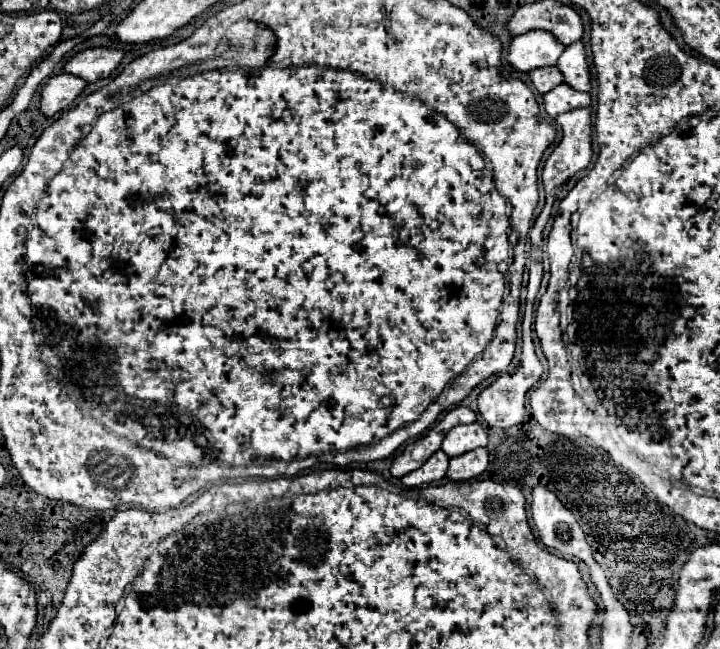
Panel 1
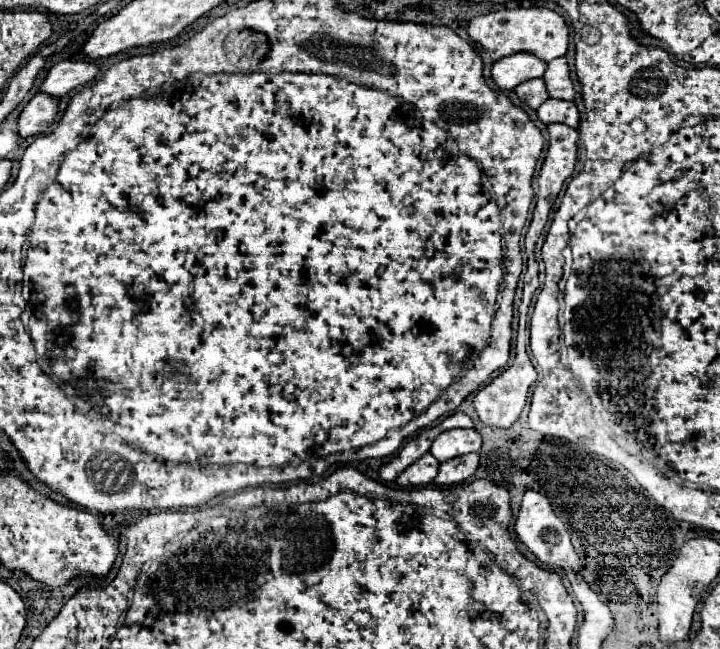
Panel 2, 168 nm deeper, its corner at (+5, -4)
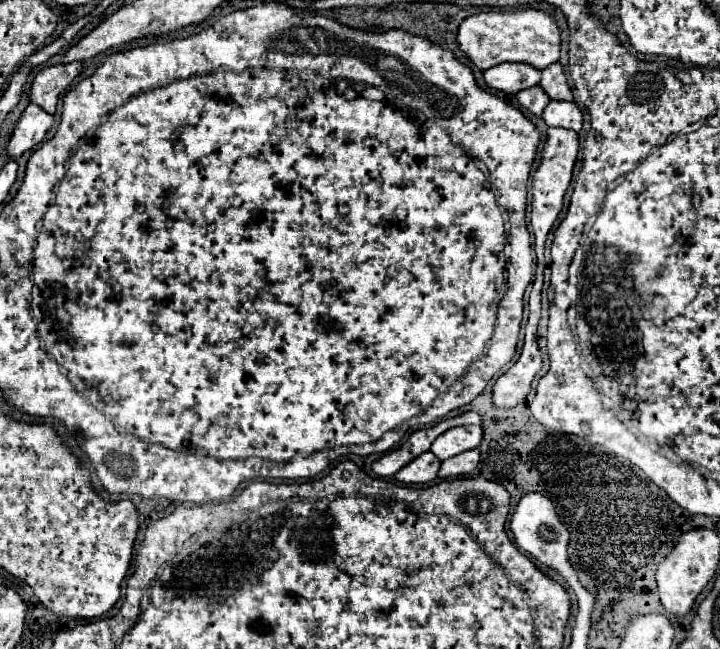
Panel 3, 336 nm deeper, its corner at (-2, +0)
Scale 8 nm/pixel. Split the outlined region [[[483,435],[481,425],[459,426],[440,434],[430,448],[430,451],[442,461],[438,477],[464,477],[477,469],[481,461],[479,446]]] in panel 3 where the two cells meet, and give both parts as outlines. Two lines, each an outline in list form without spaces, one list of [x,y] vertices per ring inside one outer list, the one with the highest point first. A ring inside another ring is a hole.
[[[481,425],[450,428],[434,440],[430,451],[439,460],[447,460],[447,458],[452,458],[452,456],[457,456],[457,454],[464,453],[467,450],[479,448],[483,435],[484,431]]]
[[[479,448],[467,450],[464,453],[447,458],[442,461],[439,468],[438,477],[442,479],[454,479],[456,477],[464,477],[471,474],[474,469],[477,469],[481,461],[481,453]]]

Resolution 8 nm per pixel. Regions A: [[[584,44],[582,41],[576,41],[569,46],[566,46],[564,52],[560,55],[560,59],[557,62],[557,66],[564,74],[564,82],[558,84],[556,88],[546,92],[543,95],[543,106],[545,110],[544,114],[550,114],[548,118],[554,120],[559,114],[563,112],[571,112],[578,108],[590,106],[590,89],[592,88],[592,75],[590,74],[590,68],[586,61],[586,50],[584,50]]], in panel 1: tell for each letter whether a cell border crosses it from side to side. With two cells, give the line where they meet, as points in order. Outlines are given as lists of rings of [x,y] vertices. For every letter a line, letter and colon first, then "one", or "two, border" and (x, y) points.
A: two, border (564, 81), (571, 87), (588, 92)

